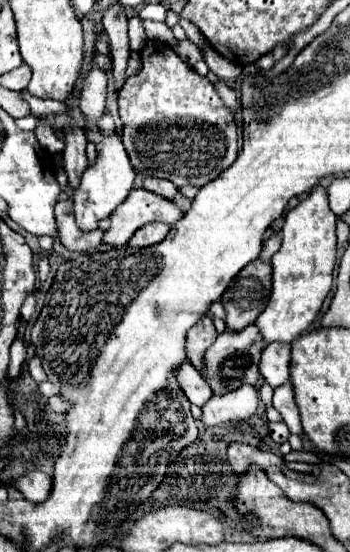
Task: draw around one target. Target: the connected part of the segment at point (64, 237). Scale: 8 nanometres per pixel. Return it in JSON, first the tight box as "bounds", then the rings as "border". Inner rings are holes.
{"bounds":[54,201,104,253],"border":[[[72,201],[57,202],[54,213],[60,243],[66,249],[78,251],[78,253],[90,253],[100,245],[100,239],[102,239],[104,231],[102,229],[80,231],[75,222]]]}

